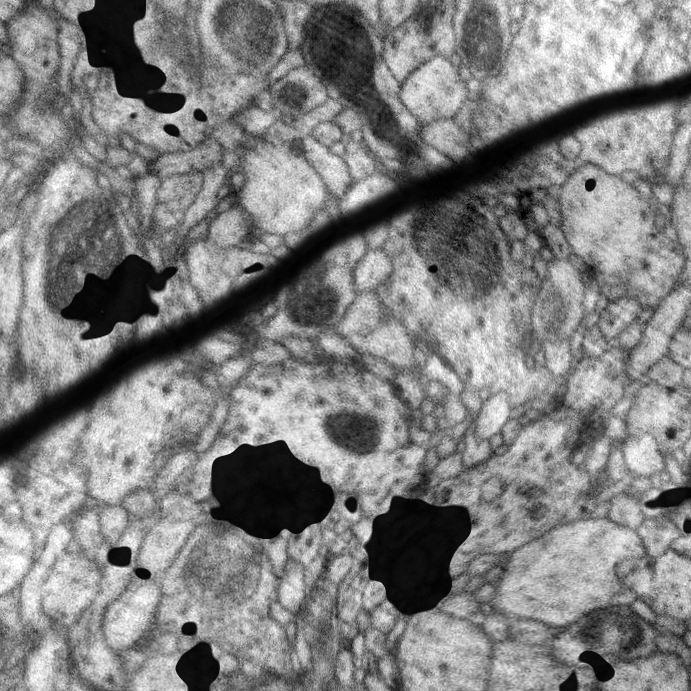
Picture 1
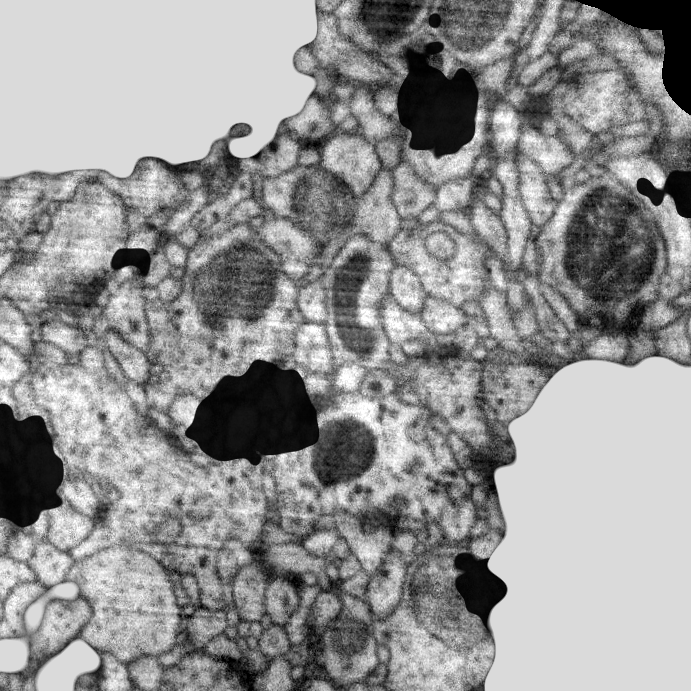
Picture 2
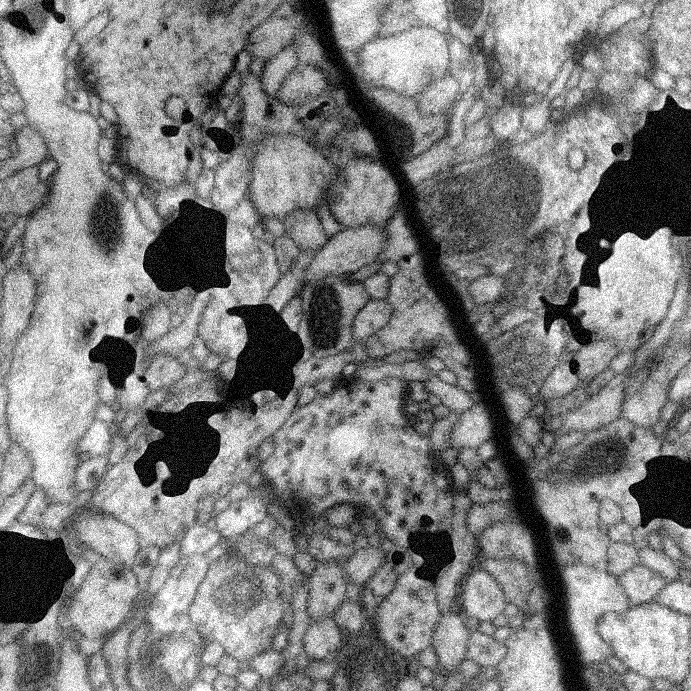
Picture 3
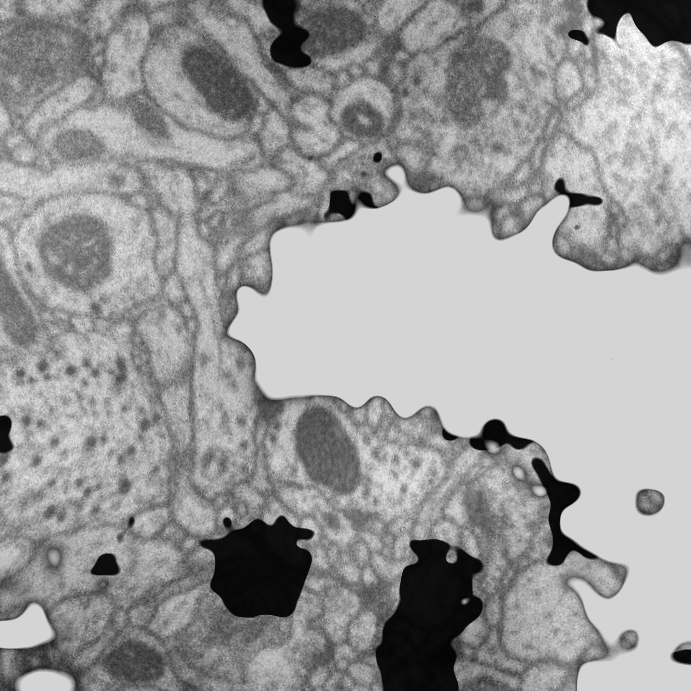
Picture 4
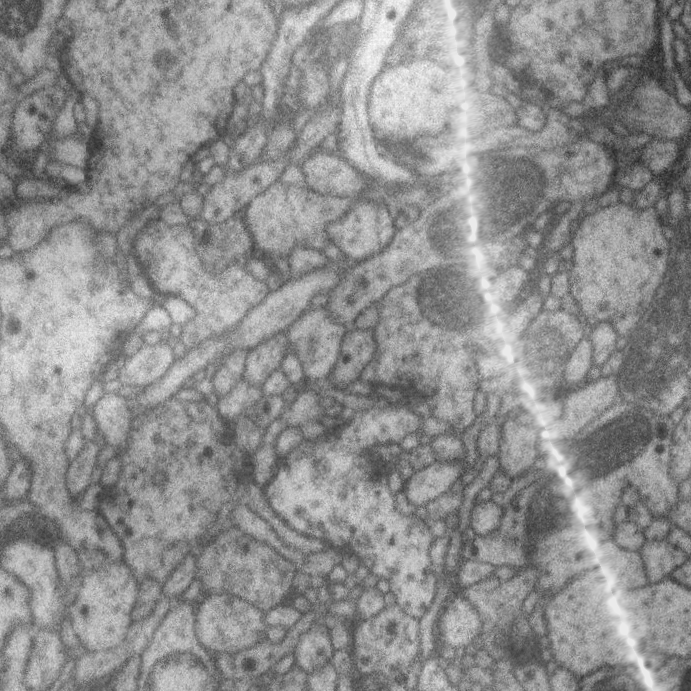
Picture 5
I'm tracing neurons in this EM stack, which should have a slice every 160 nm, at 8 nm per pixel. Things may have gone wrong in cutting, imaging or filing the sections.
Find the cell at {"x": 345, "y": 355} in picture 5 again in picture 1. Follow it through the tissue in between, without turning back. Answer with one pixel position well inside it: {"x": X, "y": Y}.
{"x": 376, "y": 267}

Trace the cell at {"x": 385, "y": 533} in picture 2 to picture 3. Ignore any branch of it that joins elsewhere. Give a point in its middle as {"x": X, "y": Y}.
{"x": 329, "y": 590}

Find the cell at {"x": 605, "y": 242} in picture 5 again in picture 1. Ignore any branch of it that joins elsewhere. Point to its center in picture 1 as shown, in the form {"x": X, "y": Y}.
{"x": 610, "y": 227}

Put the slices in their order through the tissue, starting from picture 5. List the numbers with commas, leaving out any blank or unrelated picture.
5, 3, 1, 2, 4

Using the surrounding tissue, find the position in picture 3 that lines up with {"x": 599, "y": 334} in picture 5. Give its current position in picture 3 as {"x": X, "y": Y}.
{"x": 585, "y": 358}

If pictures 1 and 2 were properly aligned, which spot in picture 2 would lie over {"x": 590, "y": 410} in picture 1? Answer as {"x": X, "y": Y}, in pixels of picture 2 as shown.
{"x": 103, "y": 431}

